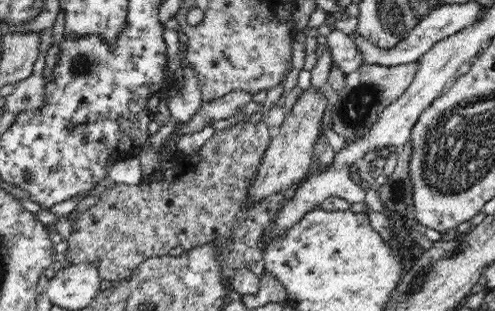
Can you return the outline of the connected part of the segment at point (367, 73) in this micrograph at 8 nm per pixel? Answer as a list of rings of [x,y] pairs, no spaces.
[[[413,62],[396,66],[364,64],[359,70],[346,74],[345,86],[338,92],[337,102],[331,112],[325,114],[325,128],[331,127],[345,140],[353,140],[357,134],[375,124],[386,106],[393,104],[409,88],[420,64]]]

